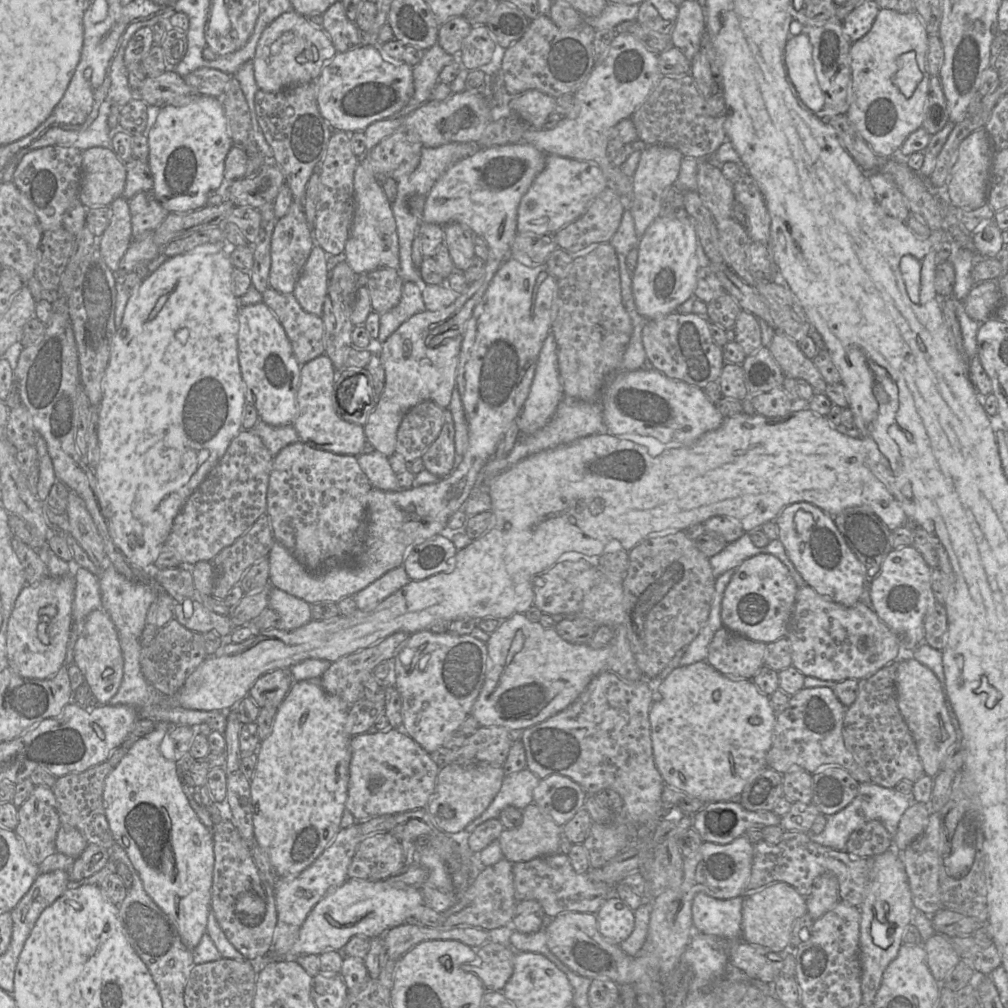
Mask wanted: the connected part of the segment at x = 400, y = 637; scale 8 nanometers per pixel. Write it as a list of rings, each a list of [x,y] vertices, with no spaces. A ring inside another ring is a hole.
[[[396,632],[380,642],[331,663],[320,677],[320,685],[331,695],[339,696],[350,707],[363,699],[363,683],[374,668],[394,658],[396,648],[411,635]]]

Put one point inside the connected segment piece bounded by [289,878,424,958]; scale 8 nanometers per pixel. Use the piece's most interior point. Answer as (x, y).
(358, 907)

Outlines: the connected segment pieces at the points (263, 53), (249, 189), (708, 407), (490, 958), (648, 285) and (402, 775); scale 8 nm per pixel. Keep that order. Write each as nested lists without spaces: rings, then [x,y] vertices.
[[[294,10],[287,11],[272,21],[263,31],[253,58],[254,77],[259,89],[277,92],[289,86],[316,81],[324,65],[337,53],[329,36],[321,27],[313,26],[307,17]]]
[[[264,161],[255,177],[243,177],[229,185],[229,200],[235,206],[259,209],[273,202],[284,184],[285,178],[278,166],[272,161]]]
[[[641,368],[619,374],[604,388],[600,402],[606,430],[611,434],[653,437],[672,449],[692,446],[725,420],[703,389],[669,378],[656,369]]]
[[[489,941],[480,946],[475,967],[462,965],[481,980],[485,991],[502,991],[513,973],[514,950],[507,945]]]
[[[659,216],[647,228],[638,242],[638,262],[632,274],[632,290],[637,311],[646,319],[660,318],[675,312],[678,306],[694,294],[697,272],[698,239],[689,217]]]
[[[387,729],[375,734],[364,733],[353,736],[350,740],[350,750],[348,797],[345,809],[352,813],[356,821],[426,808],[435,791],[440,767],[432,760],[430,754],[402,729]]]

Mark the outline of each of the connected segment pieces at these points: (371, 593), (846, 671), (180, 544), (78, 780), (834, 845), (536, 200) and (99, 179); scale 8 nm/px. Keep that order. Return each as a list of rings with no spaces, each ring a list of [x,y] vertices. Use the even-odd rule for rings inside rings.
[[[402,565],[386,572],[354,595],[357,609],[359,611],[373,609],[410,581],[411,579],[408,577]]]
[[[806,585],[798,589],[794,608],[792,611],[792,616],[788,626],[787,637],[790,640],[790,644],[791,644],[792,666],[797,668],[805,676],[811,676],[811,677],[815,677],[815,678],[826,680],[826,681],[839,682],[845,679],[861,680],[875,673],[880,668],[887,666],[892,662],[899,662],[900,657],[903,654],[903,647],[898,636],[878,617],[878,615],[876,614],[872,606],[866,605],[861,601],[857,602],[853,606],[841,605],[829,598],[826,598],[818,594],[809,585]]]
[[[242,429],[231,441],[224,455],[184,502],[173,520],[165,545],[177,552],[182,565],[192,567],[199,561],[212,562],[222,549],[233,544],[260,516],[266,513],[267,490],[273,458],[274,456],[268,451],[260,437],[251,430]]]
[[[105,761],[84,772],[58,777],[52,787],[61,825],[74,827],[85,837],[88,844],[97,845],[107,850],[115,843],[115,840],[105,814],[103,791],[105,779],[112,769],[113,767]]]
[[[871,781],[859,783],[858,793],[854,799],[842,810],[827,816],[827,822],[823,832],[813,834],[809,831],[807,833],[812,841],[822,846],[835,850],[845,850],[849,835],[856,828],[868,821],[879,820],[884,825],[890,836],[894,837],[901,816],[912,803],[912,795],[902,794],[895,788],[886,788]]]
[[[546,154],[544,169],[520,200],[517,233],[555,234],[584,214],[591,202],[608,186],[607,179],[595,162]]]
[[[92,147],[82,152],[82,179],[78,198],[89,209],[109,206],[122,196],[125,164],[111,148]]]

